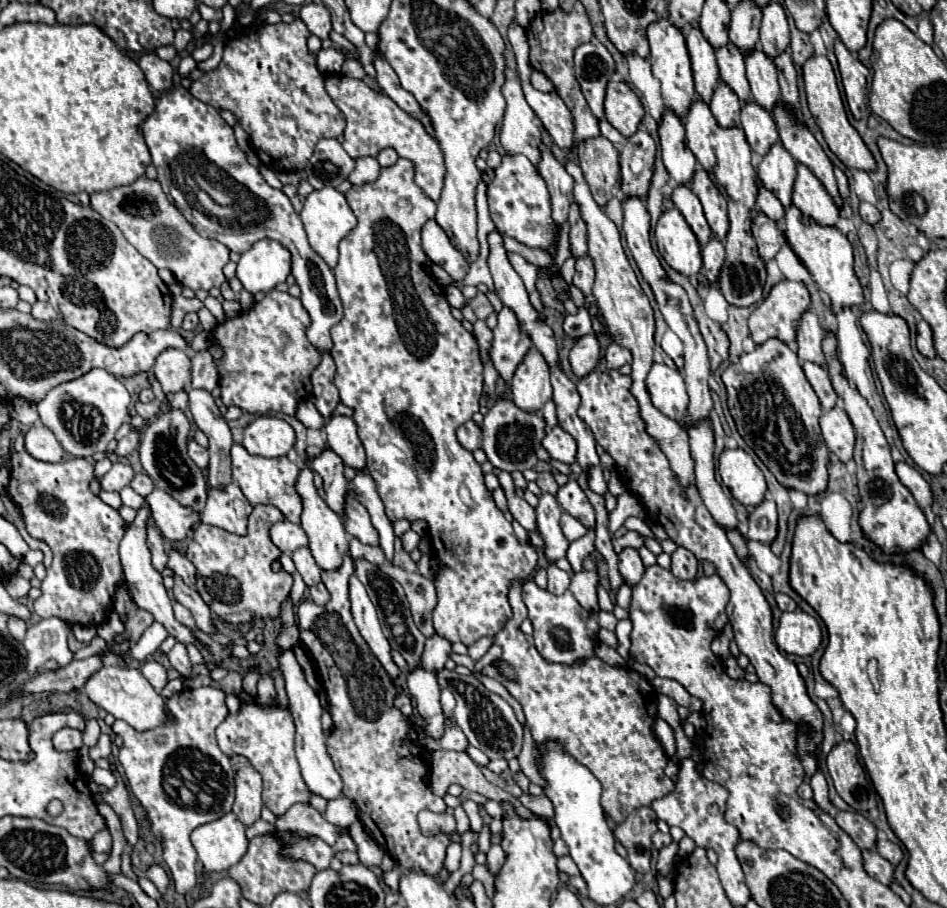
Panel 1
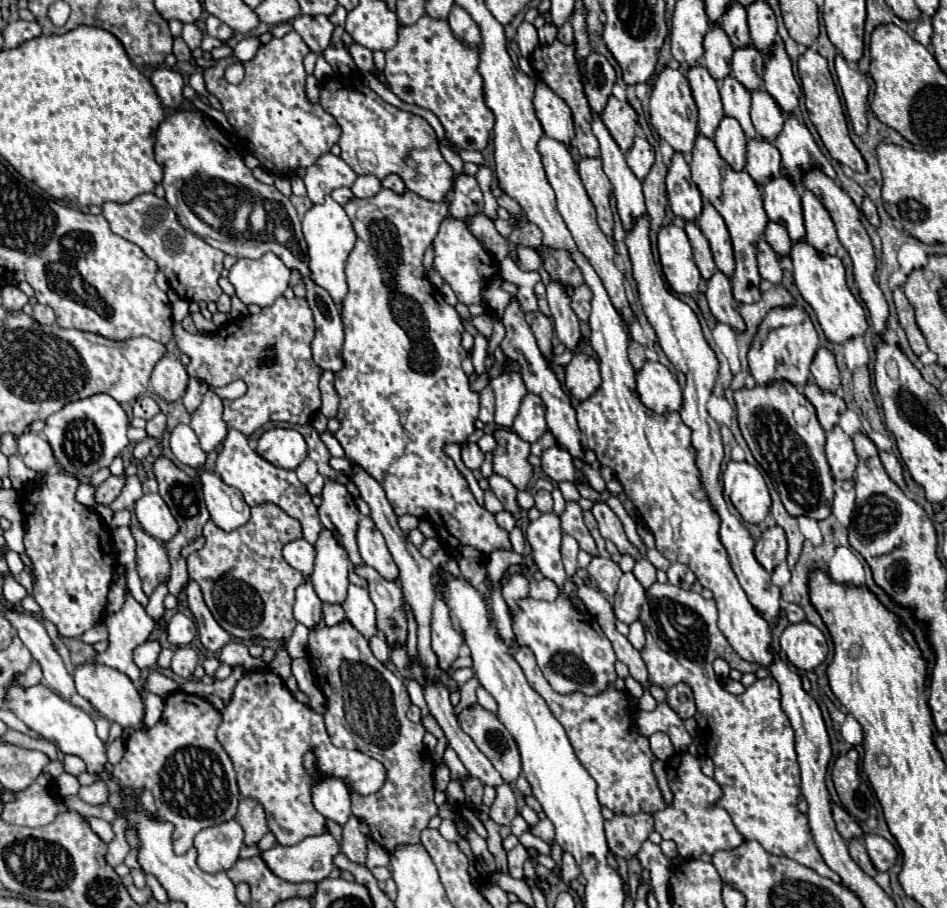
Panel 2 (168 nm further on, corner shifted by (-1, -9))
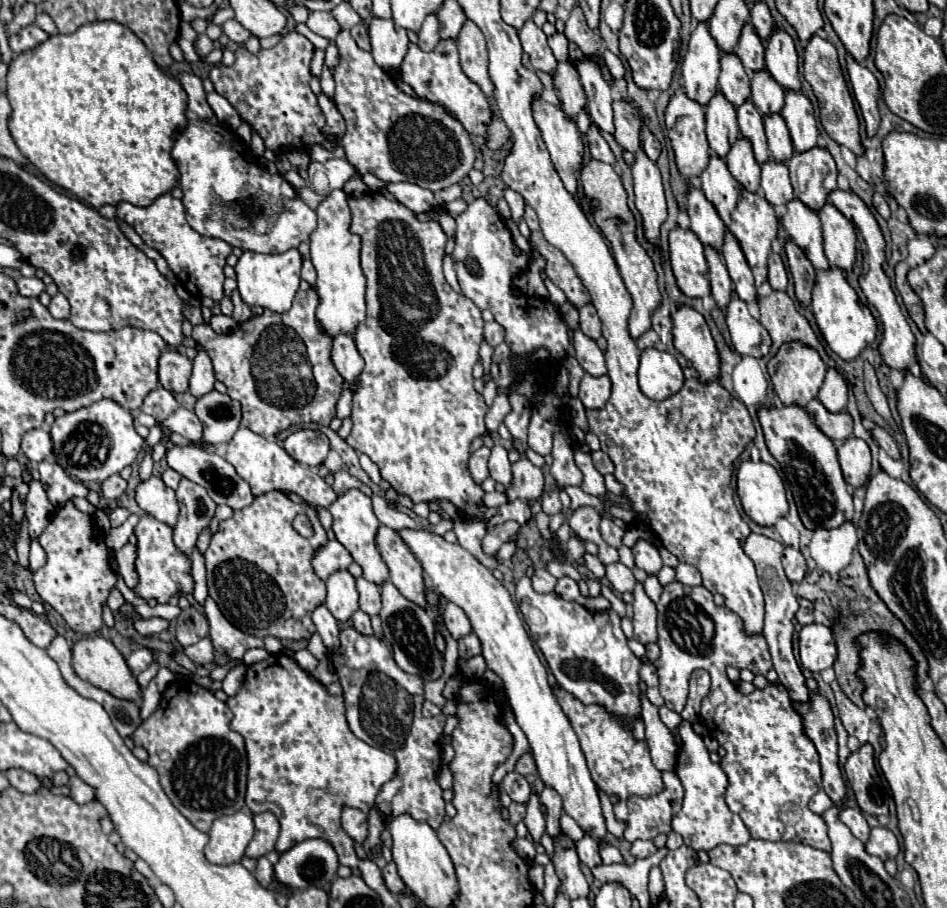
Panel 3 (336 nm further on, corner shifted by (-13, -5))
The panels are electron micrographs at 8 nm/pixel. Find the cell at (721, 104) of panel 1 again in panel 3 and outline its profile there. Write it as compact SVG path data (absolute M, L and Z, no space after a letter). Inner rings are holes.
M745 136L737 138L737 142L731 146L731 150L729 150L725 160L727 160L729 172L739 180L739 184L743 188L747 188L749 192L757 192L759 190L761 166L755 160L751 142Z

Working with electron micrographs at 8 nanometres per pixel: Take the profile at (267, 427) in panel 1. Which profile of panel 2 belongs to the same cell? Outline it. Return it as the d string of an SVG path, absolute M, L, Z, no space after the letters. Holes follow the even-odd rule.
M273 428L259 438L257 452L279 468L295 470L307 456L307 444L297 430Z

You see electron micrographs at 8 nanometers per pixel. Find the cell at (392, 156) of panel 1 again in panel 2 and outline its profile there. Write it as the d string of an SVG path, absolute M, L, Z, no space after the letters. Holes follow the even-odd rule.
M391 174L391 176L387 176L387 178L383 180L383 188L393 190L395 194L403 194L403 192L405 192L405 184L403 184L403 180L401 180L399 176L395 176L395 174Z

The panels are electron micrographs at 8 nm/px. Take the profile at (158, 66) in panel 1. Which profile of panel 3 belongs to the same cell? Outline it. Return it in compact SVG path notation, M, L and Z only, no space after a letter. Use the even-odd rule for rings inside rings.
M181 72L177 76L177 80L183 86L183 90L187 92L187 108L193 110L199 118L213 116L213 112L211 112L211 108L209 108L209 104L205 100L205 90L203 90L201 80L191 72Z

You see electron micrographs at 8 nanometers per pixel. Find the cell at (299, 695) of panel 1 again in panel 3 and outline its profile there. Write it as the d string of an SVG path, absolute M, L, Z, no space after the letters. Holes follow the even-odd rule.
M343 806L341 812L341 826L343 830L357 842L363 842L367 836L367 814L353 806Z

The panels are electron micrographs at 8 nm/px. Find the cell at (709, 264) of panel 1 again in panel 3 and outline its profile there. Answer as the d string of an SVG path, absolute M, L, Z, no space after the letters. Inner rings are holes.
M733 296L727 304L727 326L733 346L739 354L751 354L761 358L769 352L771 338L767 330L761 326L759 320L749 314L747 304L739 296Z

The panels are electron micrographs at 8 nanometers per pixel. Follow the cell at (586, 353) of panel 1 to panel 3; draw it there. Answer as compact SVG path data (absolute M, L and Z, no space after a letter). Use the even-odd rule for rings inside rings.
M607 374L583 376L581 386L579 386L579 400L585 404L585 408L603 408L609 396L611 396L611 380Z

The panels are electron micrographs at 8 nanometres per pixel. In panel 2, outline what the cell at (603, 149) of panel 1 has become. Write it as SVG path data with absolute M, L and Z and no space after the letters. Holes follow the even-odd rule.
M583 158L579 162L579 176L581 182L597 210L597 224L603 230L603 234L613 240L613 212L609 206L609 196L611 196L611 182L605 176L601 168L599 158Z

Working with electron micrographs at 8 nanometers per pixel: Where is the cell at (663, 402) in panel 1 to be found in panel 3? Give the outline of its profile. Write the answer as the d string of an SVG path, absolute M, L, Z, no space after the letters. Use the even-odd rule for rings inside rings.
M657 348L641 352L639 362L639 388L651 400L667 400L683 388L683 370L679 362Z

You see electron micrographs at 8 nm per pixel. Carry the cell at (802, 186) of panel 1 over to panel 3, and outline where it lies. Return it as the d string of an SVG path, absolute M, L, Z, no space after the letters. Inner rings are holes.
M827 202L819 210L819 218L823 226L823 246L829 264L849 272L853 268L857 254L857 246L855 246L857 238L853 224L831 202Z

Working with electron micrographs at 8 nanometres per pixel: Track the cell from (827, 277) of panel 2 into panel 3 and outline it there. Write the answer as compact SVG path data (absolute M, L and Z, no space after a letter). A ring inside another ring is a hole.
M827 268L815 272L815 286L813 286L813 312L819 324L819 330L829 344L829 348L839 354L843 360L853 360L859 352L875 340L877 334L877 320L873 318L871 310L861 304L859 296L847 282L847 276L841 268Z

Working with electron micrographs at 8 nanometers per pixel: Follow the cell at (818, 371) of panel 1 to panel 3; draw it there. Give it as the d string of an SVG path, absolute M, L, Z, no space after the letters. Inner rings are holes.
M813 398L807 404L807 410L811 412L811 416L815 416L815 424L819 424L819 428L831 438L831 440L845 440L847 436L853 434L853 418L847 410L843 412L829 412L819 398Z

